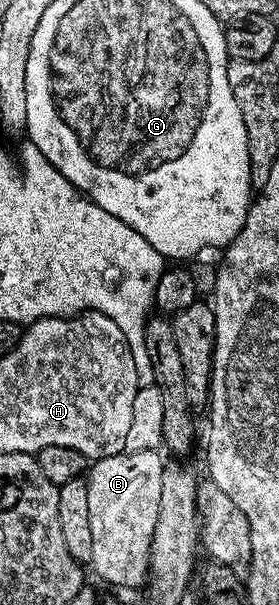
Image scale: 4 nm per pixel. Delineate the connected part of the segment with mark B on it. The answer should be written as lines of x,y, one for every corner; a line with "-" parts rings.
158,450
127,452
94,460
86,472
89,489
89,525
93,532
93,557
89,564
107,583
115,587
139,587
148,582
151,570
151,546
157,529
157,513
161,513
161,481
165,459

